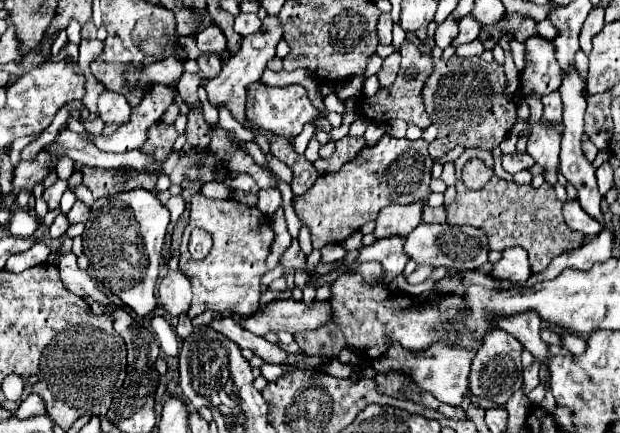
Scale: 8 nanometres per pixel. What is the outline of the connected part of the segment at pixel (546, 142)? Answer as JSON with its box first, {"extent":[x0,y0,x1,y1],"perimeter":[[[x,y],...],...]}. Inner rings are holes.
{"extent":[527,123,561,185],"perimeter":[[[539,123],[533,127],[531,139],[527,143],[527,153],[535,159],[539,167],[545,169],[543,177],[551,185],[557,183],[559,175],[559,145],[561,145],[561,135]]]}

